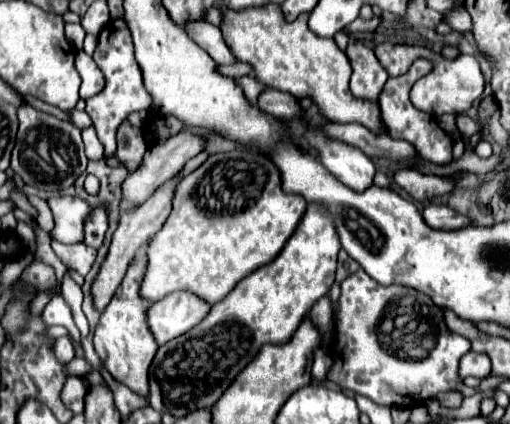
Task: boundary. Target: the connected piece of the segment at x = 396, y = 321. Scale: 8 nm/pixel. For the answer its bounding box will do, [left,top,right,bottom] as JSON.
[328,270,472,406]

